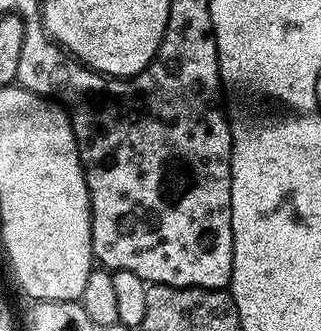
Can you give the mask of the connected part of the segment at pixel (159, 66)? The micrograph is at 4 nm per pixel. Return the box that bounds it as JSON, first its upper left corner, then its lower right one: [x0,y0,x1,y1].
[16,17,232,289]

